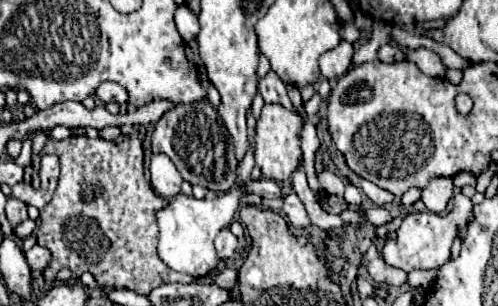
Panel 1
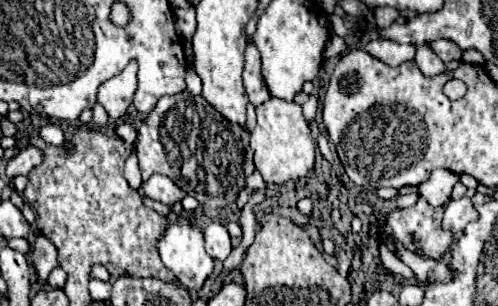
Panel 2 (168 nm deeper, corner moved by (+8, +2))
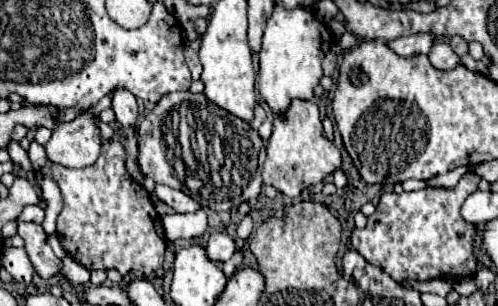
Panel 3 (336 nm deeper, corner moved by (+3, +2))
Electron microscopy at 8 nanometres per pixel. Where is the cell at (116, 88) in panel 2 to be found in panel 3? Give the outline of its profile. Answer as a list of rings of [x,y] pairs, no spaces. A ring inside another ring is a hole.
[[[119,87],[113,91],[113,111],[115,111],[115,117],[117,121],[125,127],[125,125],[135,125],[137,123],[137,117],[139,117],[139,111],[137,111],[137,99],[135,95],[125,89],[125,87]]]

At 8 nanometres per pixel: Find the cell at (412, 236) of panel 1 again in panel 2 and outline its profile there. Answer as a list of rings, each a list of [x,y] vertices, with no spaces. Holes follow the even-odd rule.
[[[462,197],[458,201],[452,199],[444,211],[444,223],[442,225],[448,231],[464,231],[464,227],[474,219],[472,215],[476,215],[476,219],[478,219],[478,213],[472,205],[472,199],[468,199],[468,197]]]

